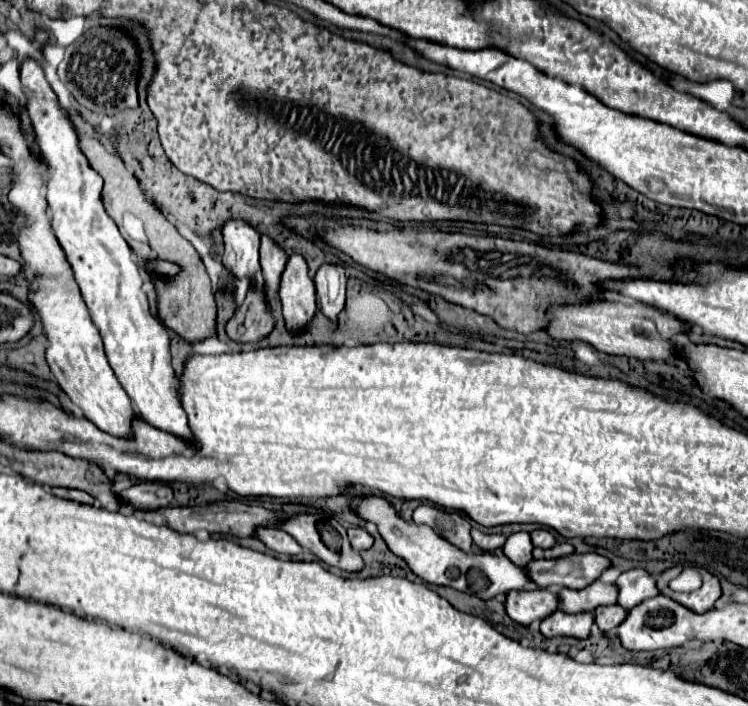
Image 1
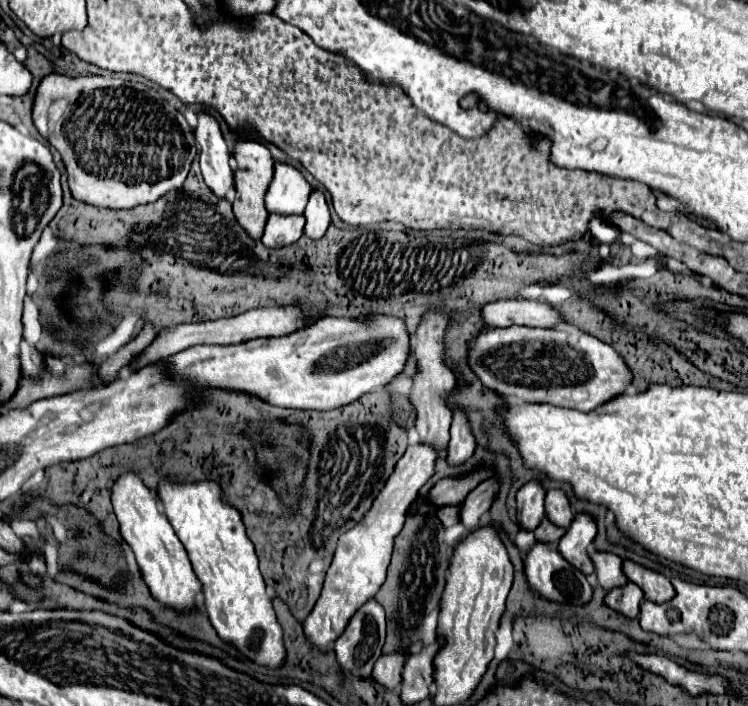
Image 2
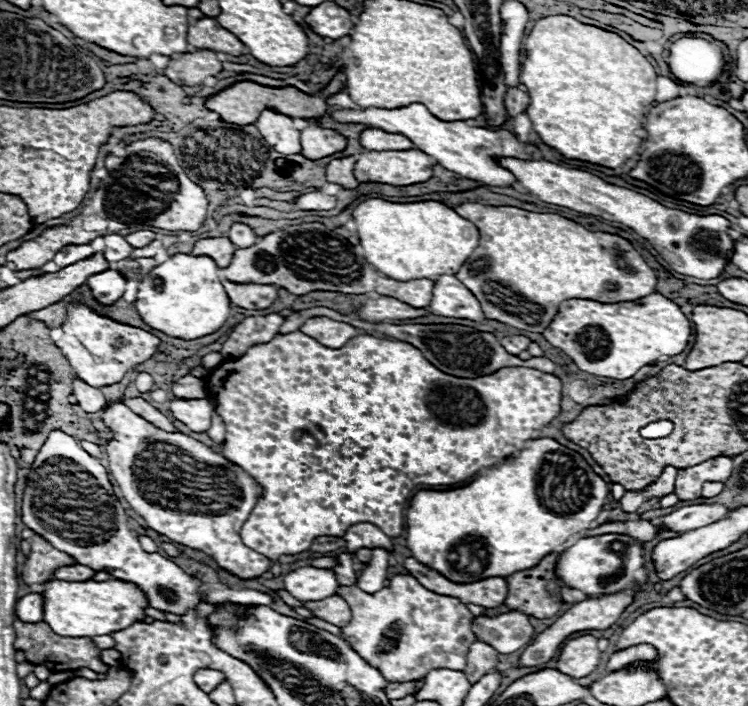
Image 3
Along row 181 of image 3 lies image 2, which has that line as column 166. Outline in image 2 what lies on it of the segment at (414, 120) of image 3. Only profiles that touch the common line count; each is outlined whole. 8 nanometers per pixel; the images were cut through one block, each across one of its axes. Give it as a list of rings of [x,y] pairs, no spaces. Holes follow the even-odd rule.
[[[162,478],[158,484],[158,498],[180,542],[186,546],[198,580],[202,582],[206,612],[218,636],[232,642],[246,658],[252,658],[258,664],[280,666],[286,656],[282,628],[276,622],[272,600],[258,568],[254,544],[246,536],[242,514],[224,500],[220,482],[174,482],[170,478]]]

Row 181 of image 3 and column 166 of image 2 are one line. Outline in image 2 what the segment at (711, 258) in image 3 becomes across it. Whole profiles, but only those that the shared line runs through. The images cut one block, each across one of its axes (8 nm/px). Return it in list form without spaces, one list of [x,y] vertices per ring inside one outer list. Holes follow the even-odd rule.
[[[124,472],[114,482],[112,504],[120,522],[120,534],[132,546],[152,596],[172,608],[192,608],[202,586],[190,566],[184,544],[178,540],[168,518],[158,510],[156,494],[142,482],[136,472]]]

